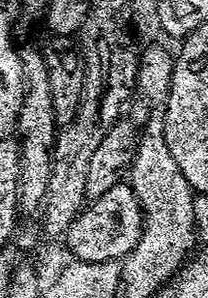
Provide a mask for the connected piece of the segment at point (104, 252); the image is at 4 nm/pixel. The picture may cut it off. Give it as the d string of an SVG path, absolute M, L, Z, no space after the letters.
M119 182L84 206L70 223L65 242L76 260L83 262L109 262L122 260L131 253L143 234L143 208L130 184Z

